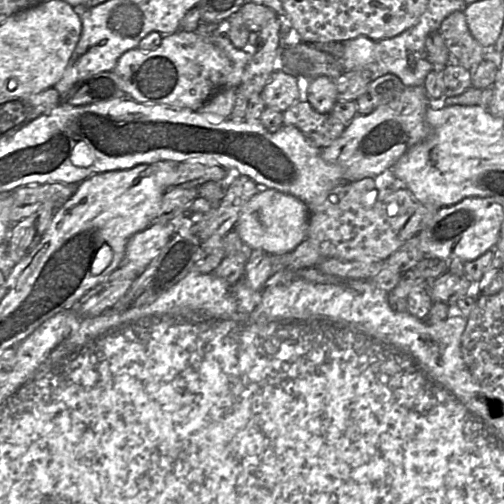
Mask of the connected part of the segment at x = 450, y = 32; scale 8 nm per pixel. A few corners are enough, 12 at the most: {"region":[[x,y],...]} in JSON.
{"region":[[464,12],[447,16],[439,28],[449,64],[472,73],[483,60],[499,68],[502,53],[481,45]]}

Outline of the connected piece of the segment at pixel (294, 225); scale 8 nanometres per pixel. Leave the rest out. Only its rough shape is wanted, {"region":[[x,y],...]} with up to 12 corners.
{"region":[[260,188],[234,225],[254,252],[289,254],[308,238],[299,198]]}

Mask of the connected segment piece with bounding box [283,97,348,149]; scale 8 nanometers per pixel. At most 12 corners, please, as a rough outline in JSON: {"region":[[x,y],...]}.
{"region":[[302,97],[283,112],[315,146],[330,146],[348,124]]}

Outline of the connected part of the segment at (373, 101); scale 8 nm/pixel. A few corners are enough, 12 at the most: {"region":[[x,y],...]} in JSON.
{"region":[[392,73],[371,80],[356,100],[357,114],[371,113],[405,88]]}

